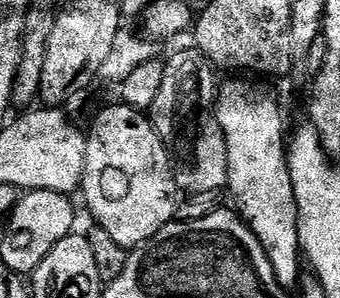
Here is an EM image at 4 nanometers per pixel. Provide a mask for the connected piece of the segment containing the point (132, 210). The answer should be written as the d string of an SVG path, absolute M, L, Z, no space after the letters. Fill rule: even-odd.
M121 103L110 105L107 109L102 109L98 113L98 118L94 121L94 126L88 129L88 136L86 139L86 174L82 177L82 184L80 186L80 193L86 196L86 205L90 208L90 213L95 217L97 228L108 231L108 235L112 235L112 239L116 239L116 243L120 243L120 247L124 247L127 251L133 251L139 245L146 244L159 231L176 217L176 206L180 201L180 190L178 184L174 181L174 167L170 159L166 144L162 141L162 136L154 130L153 120L143 110L133 109Z

